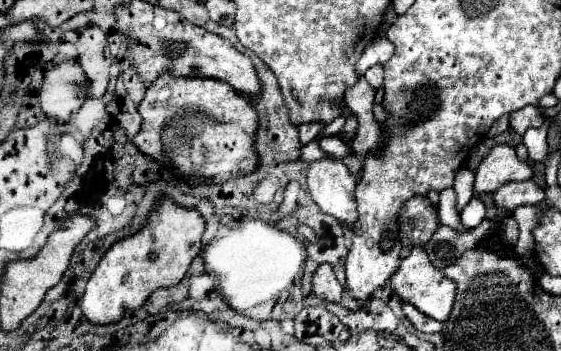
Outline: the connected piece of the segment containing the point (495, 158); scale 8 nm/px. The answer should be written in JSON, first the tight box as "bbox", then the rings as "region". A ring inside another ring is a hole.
{"bbox":[474,144,532,194],"region":[[[498,144],[476,168],[474,194],[496,192],[502,184],[508,182],[526,182],[532,178],[532,168],[528,162],[516,156],[516,150],[508,144]]]}

